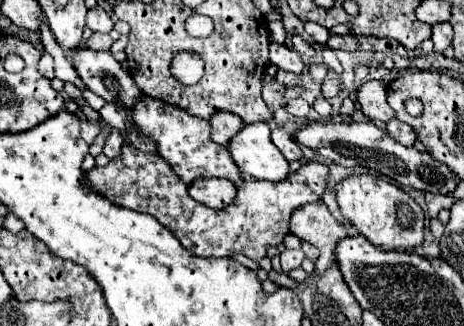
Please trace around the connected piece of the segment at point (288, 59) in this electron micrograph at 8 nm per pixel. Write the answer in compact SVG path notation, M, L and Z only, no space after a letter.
M271 42L269 50L271 50L271 64L275 64L279 70L287 70L287 72L295 72L295 74L301 74L305 70L299 54L291 52L285 44Z

